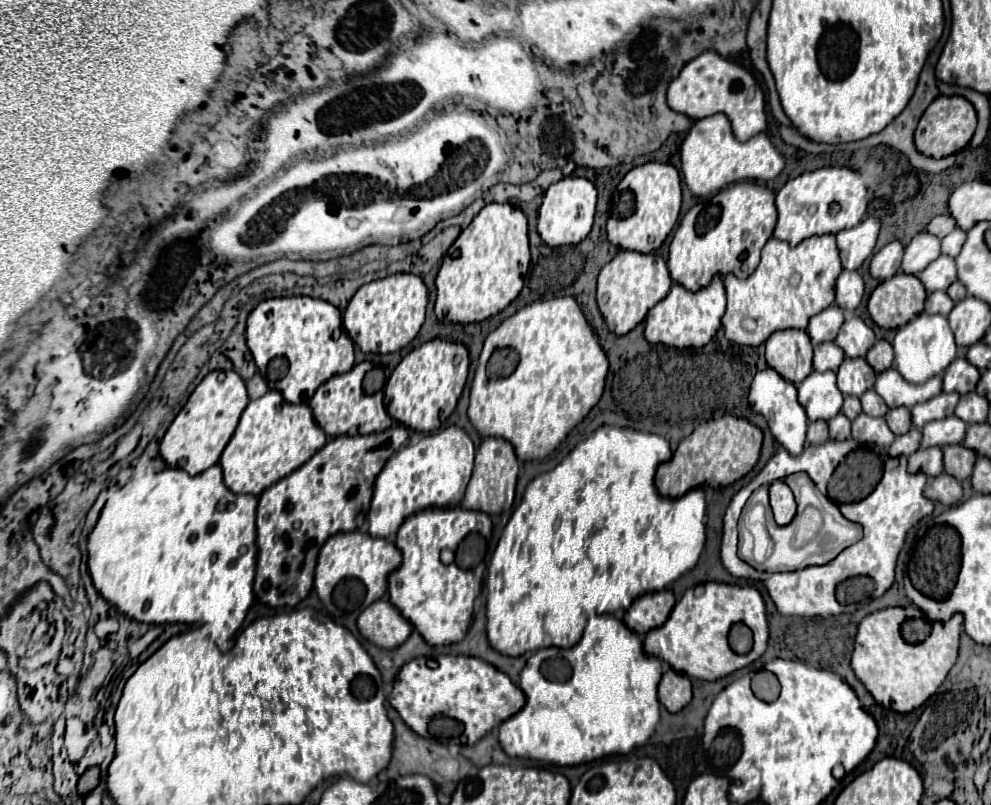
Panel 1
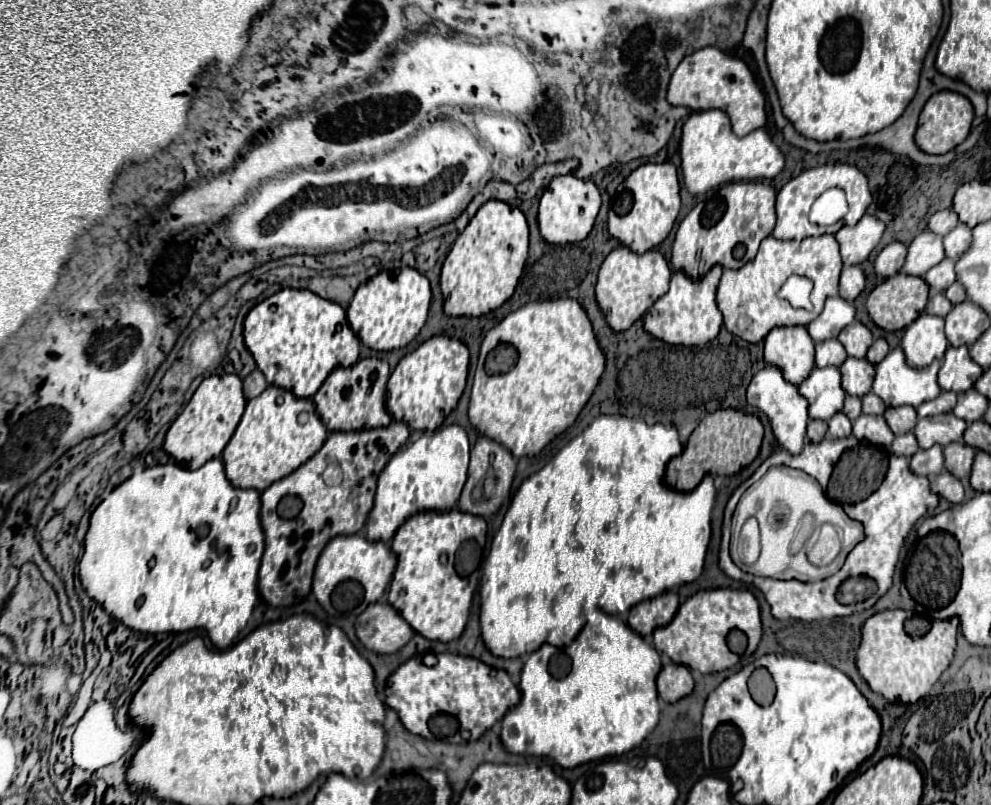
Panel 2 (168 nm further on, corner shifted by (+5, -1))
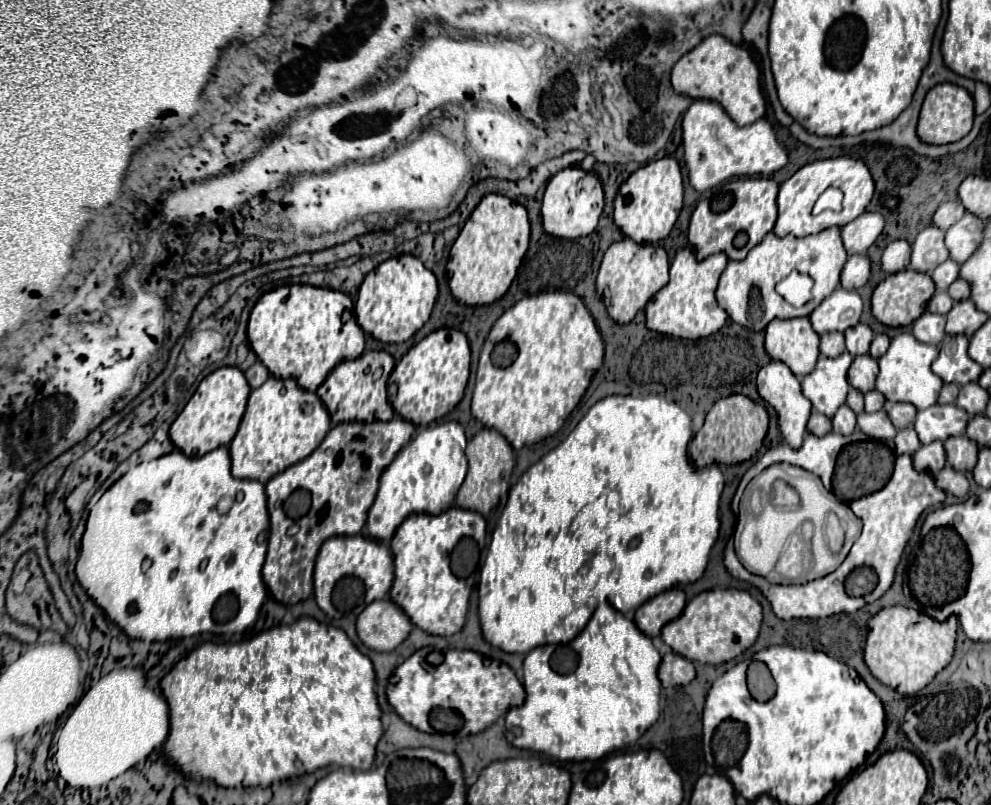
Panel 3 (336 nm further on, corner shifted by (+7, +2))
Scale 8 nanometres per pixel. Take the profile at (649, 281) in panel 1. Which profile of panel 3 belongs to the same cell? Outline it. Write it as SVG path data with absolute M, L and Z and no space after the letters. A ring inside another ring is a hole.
M624 238L620 242L614 242L602 260L598 280L596 280L596 290L602 302L608 308L610 318L616 324L630 322L638 310L646 306L646 302L668 284L668 254L662 246L654 244L636 244L630 238Z

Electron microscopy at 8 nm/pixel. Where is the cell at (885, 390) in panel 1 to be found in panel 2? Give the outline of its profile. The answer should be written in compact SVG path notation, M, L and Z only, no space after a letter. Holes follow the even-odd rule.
M902 347L892 349L878 365L876 365L876 379L872 385L872 391L888 405L888 407L900 407L900 405L912 405L920 407L926 401L932 401L940 395L940 385L936 383L936 373L940 369L940 361L934 359L928 367L912 367L906 363L906 355Z

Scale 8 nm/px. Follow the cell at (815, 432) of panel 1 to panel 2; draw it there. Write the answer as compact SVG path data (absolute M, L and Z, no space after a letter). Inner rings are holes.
M810 421L808 423L808 439L810 441L822 441L826 435L828 423L826 421Z

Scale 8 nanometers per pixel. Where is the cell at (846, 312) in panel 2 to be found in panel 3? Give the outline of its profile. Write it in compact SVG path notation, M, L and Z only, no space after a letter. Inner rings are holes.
M836 288L828 298L820 302L820 306L810 314L810 322L816 334L826 332L844 332L858 324L862 314L862 300L856 290Z

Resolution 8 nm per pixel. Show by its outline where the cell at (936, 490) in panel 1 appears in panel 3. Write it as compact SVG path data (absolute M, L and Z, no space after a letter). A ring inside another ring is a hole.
M944 466L940 474L936 476L936 486L948 494L954 494L956 498L964 498L968 492L968 480L962 472L956 472L952 466Z

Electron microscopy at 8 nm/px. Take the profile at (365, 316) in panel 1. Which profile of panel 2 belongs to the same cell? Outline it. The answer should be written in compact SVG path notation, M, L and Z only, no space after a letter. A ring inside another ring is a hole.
M412 267L380 271L362 283L348 307L348 321L366 347L376 351L392 351L406 347L422 329L432 301L430 281Z

